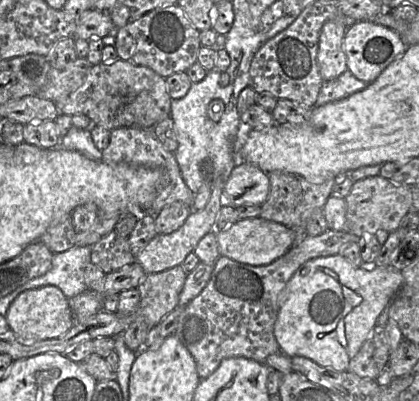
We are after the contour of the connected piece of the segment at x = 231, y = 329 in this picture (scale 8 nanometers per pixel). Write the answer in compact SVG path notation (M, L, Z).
M327 230L318 236L306 235L284 255L271 264L262 266L246 265L221 255L214 263L206 287L186 305L174 333L193 356L200 380L212 375L225 358L244 357L264 364L269 355L279 353L280 346L274 335L274 325L281 307L281 294L288 281L307 261L338 255L344 244L355 240L357 238L348 231Z

